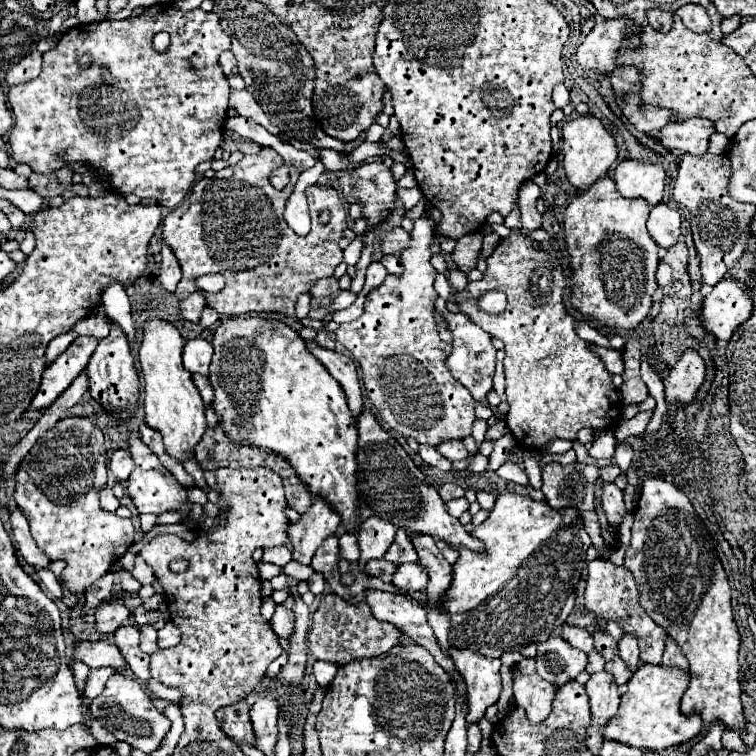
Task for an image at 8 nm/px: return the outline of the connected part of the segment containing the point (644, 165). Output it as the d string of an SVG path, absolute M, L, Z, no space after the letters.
M623 160L615 168L617 190L625 198L645 198L651 206L661 202L665 186L665 168L659 162Z

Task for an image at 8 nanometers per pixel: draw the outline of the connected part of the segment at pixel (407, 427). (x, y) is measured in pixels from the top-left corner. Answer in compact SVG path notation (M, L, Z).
M419 216L415 220L415 228L411 232L411 246L403 250L403 274L389 274L379 288L375 288L365 300L365 312L359 320L341 324L335 332L335 340L345 346L351 356L359 362L363 370L365 392L373 404L377 418L381 418L389 428L403 434L405 438L415 438L419 444L437 446L441 440L449 438L465 438L471 436L471 424L475 420L475 400L459 384L447 370L445 360L451 352L451 344L439 338L439 330L435 324L435 300L437 292L433 288L437 270L431 266L431 250L429 244L435 236L435 222L429 216Z

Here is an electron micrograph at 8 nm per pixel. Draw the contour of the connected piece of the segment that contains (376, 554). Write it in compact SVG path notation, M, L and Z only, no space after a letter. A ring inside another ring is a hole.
M377 516L363 520L357 530L361 568L364 569L365 562L369 562L371 558L383 558L383 554L389 550L389 546L395 540L395 534L397 534L397 528L387 520L381 520Z

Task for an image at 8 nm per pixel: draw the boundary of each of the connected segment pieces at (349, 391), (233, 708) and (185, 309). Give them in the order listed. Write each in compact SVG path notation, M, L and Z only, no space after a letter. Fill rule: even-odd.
M307 342L307 346L319 358L319 362L327 368L327 372L341 384L341 388L347 394L349 410L357 418L363 412L363 396L361 396L361 384L359 384L359 376L357 376L353 358L339 354L335 350L323 350L315 342Z
M247 700L243 702L235 702L231 706L225 706L221 710L217 710L217 722L221 726L221 730L237 744L245 742L249 746L255 746L255 732L251 726L251 718L249 718L249 704Z
M193 292L179 304L179 314L189 322L199 322L203 308L207 306L207 300L203 298L203 292Z

